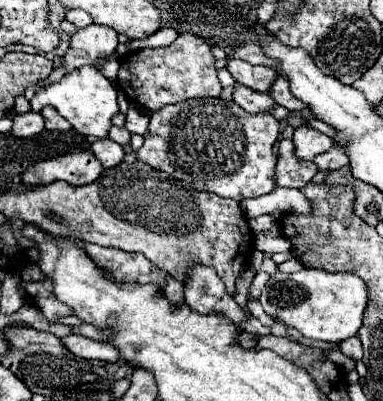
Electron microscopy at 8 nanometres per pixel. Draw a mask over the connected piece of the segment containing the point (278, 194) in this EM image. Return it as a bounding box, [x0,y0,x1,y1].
[239,187,311,217]

